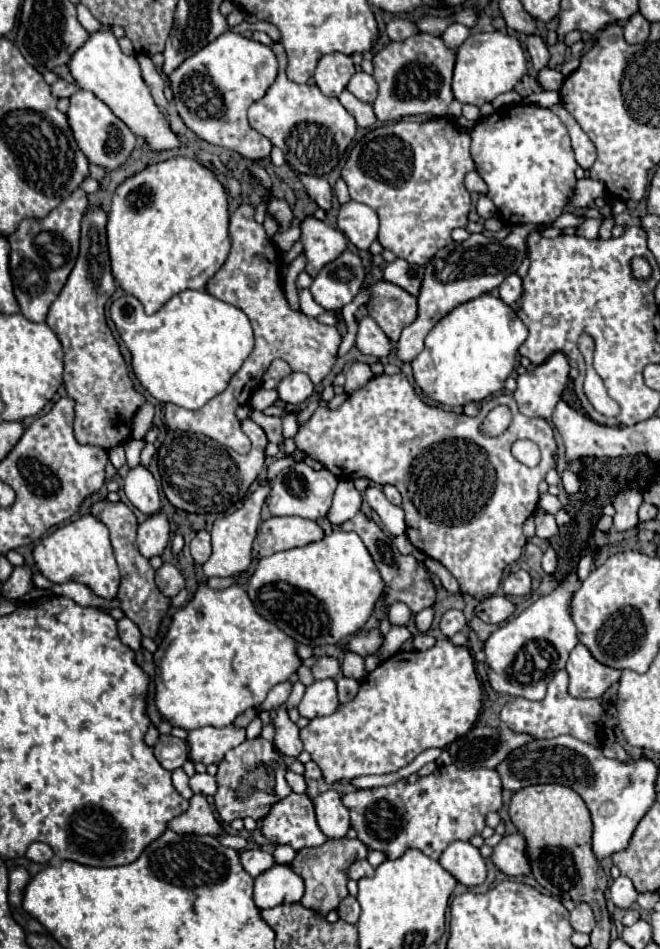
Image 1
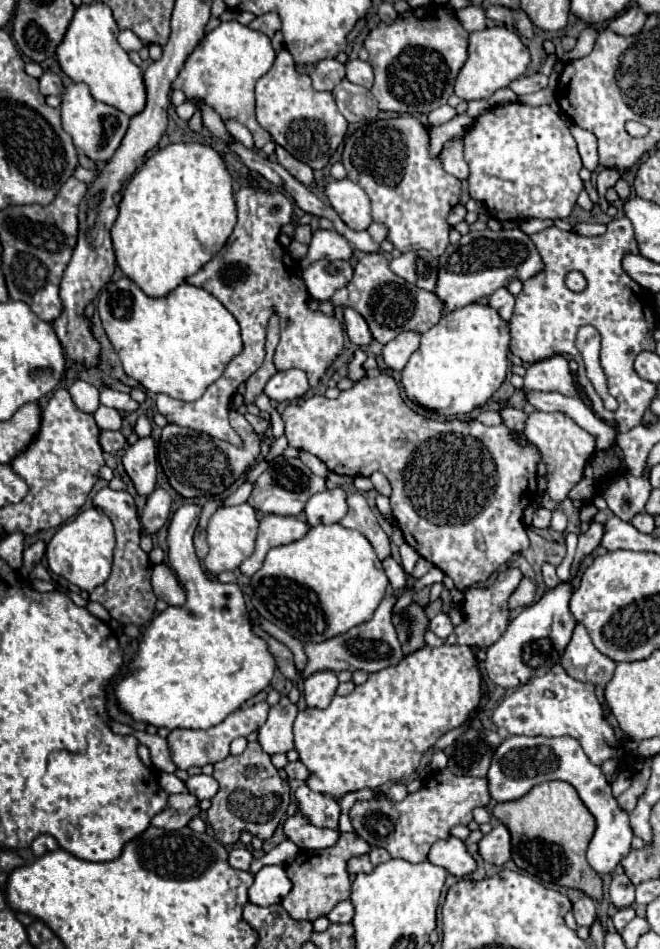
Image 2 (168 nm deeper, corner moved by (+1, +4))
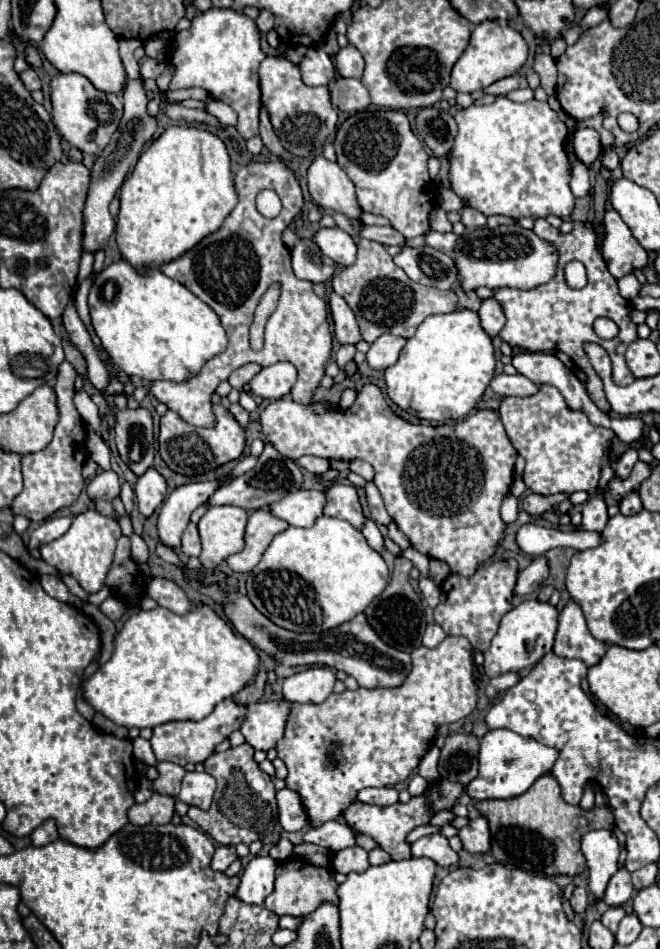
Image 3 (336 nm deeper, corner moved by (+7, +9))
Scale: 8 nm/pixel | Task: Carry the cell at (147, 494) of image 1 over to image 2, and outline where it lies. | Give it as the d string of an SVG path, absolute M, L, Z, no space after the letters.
M152 437L130 445L122 455L122 465L140 497L148 497L156 489L156 447Z

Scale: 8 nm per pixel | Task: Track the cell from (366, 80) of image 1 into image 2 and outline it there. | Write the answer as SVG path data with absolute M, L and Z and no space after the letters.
M354 59L354 61L346 63L346 79L356 83L356 85L370 89L372 83L374 83L374 73L372 73L372 67L366 61Z

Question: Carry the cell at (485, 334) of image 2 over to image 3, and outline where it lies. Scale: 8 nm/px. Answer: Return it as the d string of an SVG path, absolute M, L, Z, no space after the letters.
M454 310L450 314L436 314L428 316L416 330L412 338L406 340L398 362L384 370L386 394L388 398L398 404L400 410L420 418L444 424L446 420L460 420L468 416L476 402L482 398L484 390L488 388L488 380L494 376L494 348L492 338L480 328L480 318L472 310Z

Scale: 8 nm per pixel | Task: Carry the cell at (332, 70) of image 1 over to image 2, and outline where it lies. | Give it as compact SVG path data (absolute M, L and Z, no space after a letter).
M336 59L320 61L312 71L312 87L316 91L332 91L344 79L344 63Z

